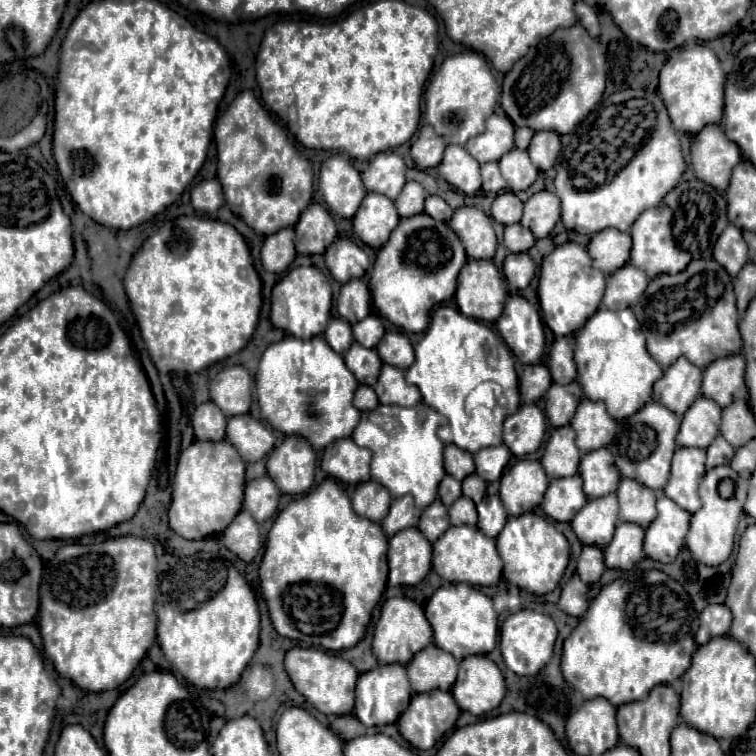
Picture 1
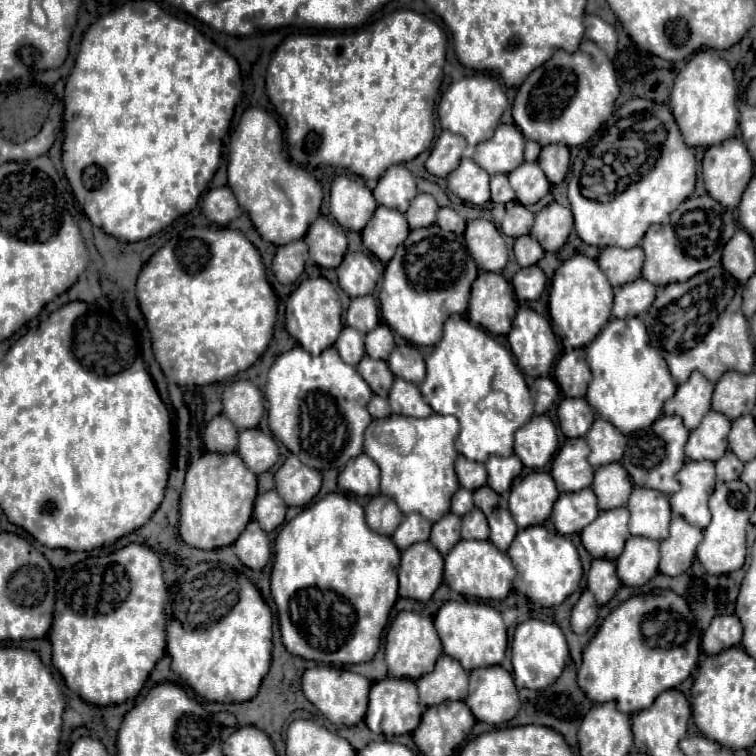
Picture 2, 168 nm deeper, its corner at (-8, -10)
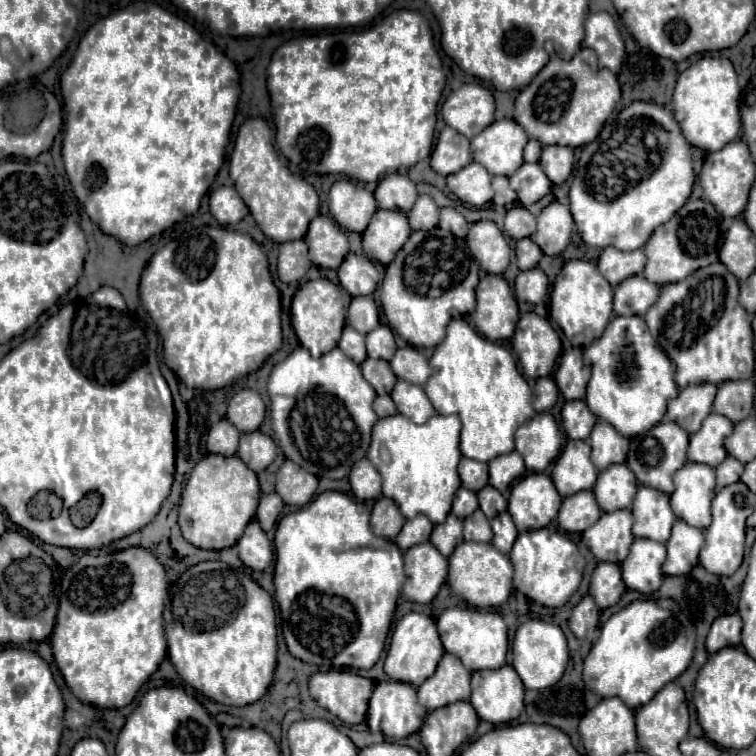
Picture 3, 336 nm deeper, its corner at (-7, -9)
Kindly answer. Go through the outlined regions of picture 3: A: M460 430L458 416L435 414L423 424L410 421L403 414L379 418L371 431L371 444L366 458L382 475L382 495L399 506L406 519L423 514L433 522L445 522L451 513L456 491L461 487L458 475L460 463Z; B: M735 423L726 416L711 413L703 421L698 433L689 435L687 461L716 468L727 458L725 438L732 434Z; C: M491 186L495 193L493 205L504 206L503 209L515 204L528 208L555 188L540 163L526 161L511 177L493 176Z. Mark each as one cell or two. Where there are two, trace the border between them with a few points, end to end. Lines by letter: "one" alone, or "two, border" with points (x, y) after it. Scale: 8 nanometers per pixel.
A: one
B: one
C: two, border (509, 177), (509, 186), (514, 191), (518, 203)

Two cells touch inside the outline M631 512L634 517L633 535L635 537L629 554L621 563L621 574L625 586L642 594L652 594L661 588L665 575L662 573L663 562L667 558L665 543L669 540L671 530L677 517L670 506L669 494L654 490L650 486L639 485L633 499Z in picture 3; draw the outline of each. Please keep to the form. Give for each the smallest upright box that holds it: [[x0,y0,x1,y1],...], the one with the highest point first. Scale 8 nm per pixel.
[[631,485,677,543],[621,538,667,594]]

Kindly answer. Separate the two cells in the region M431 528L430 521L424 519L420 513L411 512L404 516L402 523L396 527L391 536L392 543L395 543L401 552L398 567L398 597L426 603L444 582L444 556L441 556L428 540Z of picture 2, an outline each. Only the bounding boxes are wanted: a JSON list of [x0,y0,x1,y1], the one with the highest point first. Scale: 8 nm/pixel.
[[391,512,432,552],[398,542,444,602]]

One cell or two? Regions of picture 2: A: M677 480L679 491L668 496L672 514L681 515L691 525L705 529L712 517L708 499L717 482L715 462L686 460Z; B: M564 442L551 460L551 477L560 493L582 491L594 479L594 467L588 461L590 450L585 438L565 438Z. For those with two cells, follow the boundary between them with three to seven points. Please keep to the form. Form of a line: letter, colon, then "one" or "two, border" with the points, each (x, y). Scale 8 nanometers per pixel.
A: one
B: one

